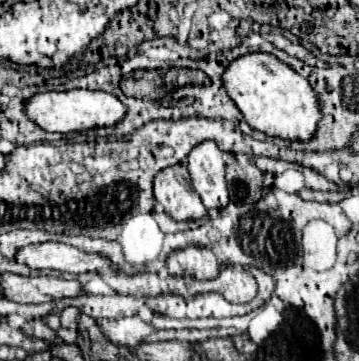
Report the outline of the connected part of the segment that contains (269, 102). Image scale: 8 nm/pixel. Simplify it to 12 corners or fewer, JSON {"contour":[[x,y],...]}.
{"contour":[[244,54],[222,80],[250,128],[308,140],[316,94],[274,54]]}

